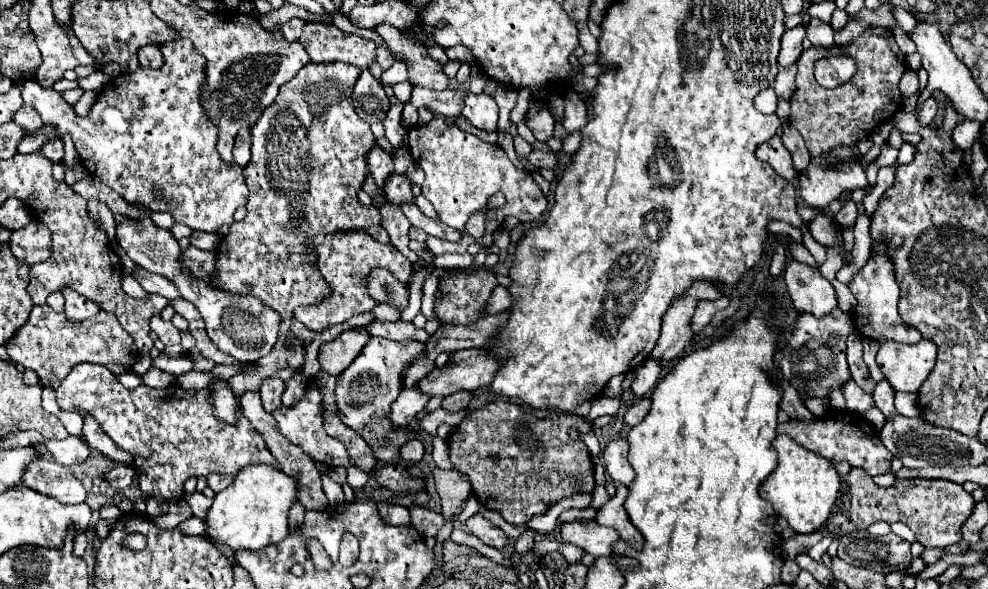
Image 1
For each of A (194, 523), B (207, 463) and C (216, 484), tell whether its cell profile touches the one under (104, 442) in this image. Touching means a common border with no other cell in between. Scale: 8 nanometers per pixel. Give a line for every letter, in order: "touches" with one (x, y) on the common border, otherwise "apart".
A: apart
B: touches (110, 437)
C: apart

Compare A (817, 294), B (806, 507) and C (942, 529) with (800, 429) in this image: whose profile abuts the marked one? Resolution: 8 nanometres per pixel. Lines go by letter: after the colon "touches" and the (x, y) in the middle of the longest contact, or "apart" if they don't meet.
A: apart
B: touches (805, 446)
C: touches (863, 471)

